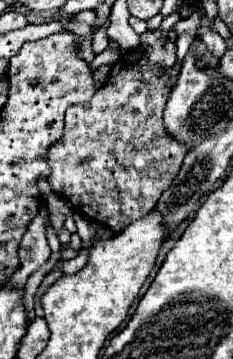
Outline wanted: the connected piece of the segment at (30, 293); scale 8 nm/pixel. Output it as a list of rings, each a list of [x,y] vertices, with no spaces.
[[[61,246],[61,249],[57,253],[52,253],[49,261],[41,268],[33,272],[25,285],[25,293],[23,298],[23,304],[26,304],[26,312],[28,312],[28,318],[35,318],[36,314],[34,311],[35,294],[42,283],[45,275],[53,270],[55,264],[61,259],[61,252],[66,248]]]

